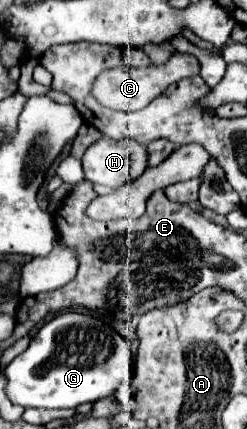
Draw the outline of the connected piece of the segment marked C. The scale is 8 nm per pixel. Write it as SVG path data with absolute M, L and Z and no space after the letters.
M172 54L172 58L166 64L154 66L154 68L122 66L122 68L116 68L116 70L106 70L98 76L98 80L94 84L94 96L98 98L100 104L104 104L108 108L132 112L132 110L140 110L140 108L148 106L170 84L174 84L182 78L188 78L188 76L196 76L198 70L200 70L198 60L192 54Z

